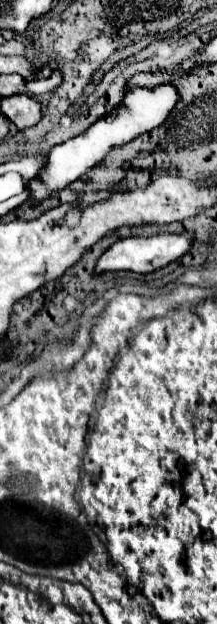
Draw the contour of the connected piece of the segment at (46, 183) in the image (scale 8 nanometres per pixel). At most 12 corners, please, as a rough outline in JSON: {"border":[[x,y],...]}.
{"border":[[175,85],[131,89],[85,133],[49,151],[29,203],[59,193],[113,147],[163,125]]}

